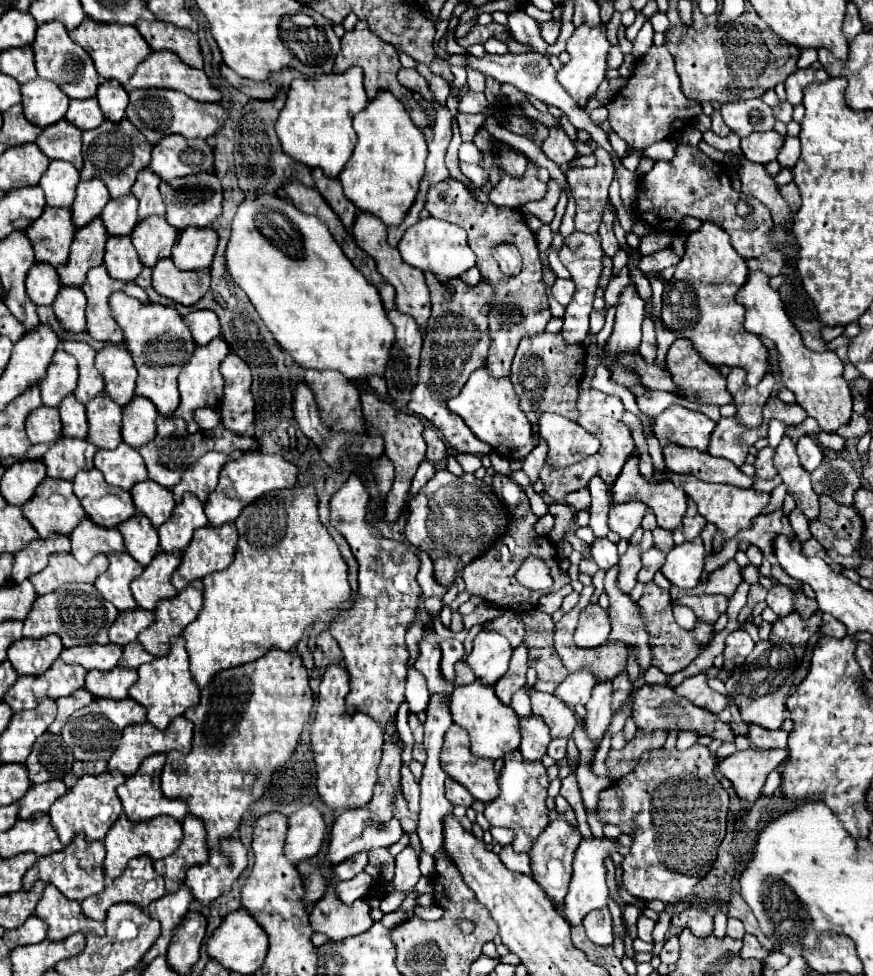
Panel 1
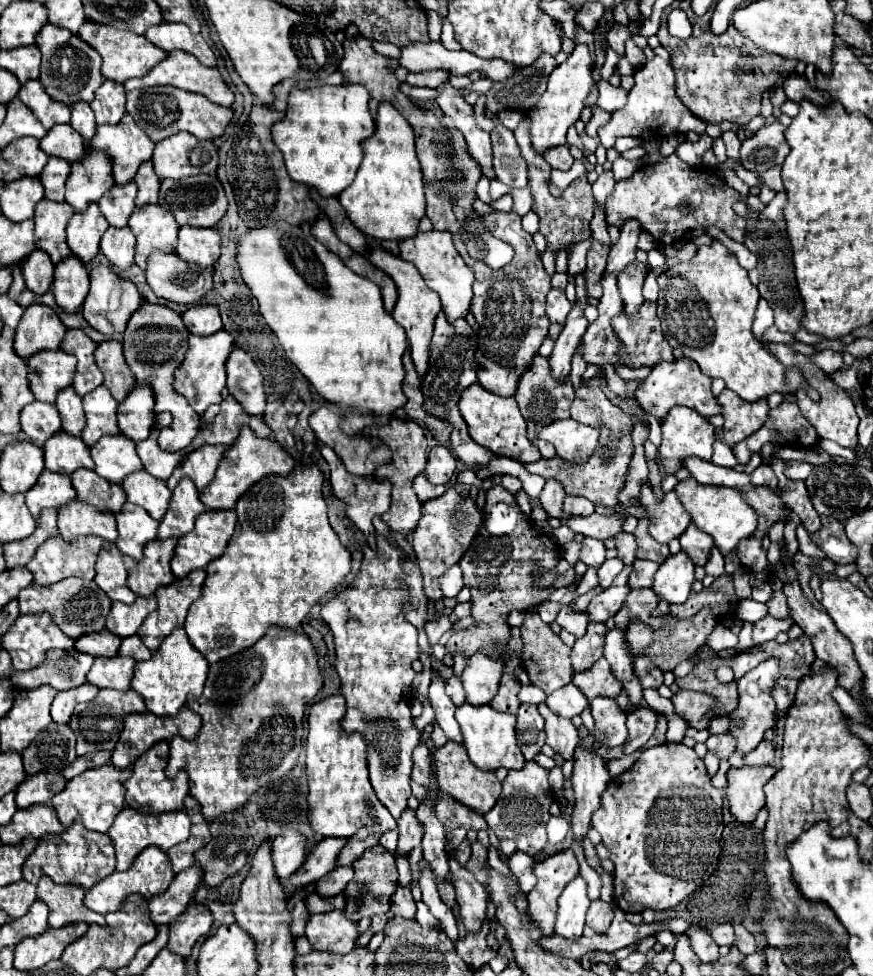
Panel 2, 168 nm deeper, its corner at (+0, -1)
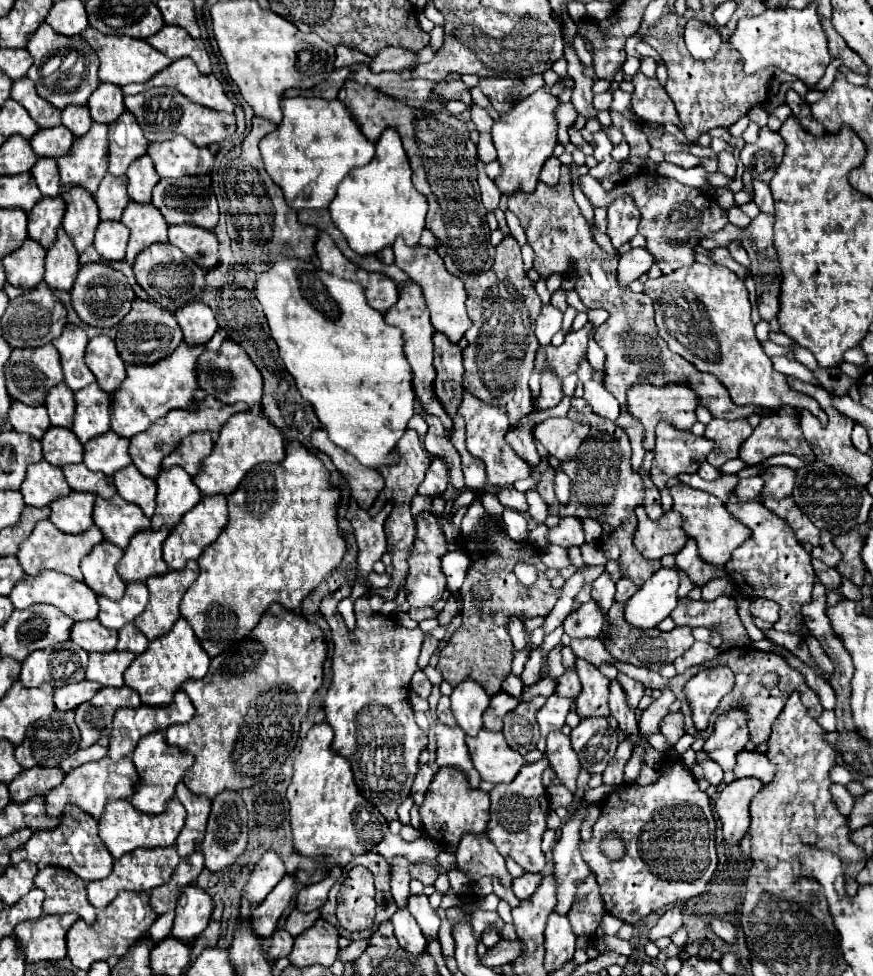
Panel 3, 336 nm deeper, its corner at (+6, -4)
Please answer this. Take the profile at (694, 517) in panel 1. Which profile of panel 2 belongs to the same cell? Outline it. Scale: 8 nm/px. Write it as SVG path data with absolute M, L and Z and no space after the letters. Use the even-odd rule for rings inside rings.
M691 523L687 527L687 531L679 537L683 551L687 551L693 559L695 565L705 565L709 551L713 547L713 539L711 535L707 535L705 531L699 531L699 527L695 527L695 523Z

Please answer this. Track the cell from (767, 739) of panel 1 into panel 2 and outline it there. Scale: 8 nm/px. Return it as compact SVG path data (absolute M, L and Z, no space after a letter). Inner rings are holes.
M761 741L751 753L745 755L745 765L773 765L775 747L771 741Z

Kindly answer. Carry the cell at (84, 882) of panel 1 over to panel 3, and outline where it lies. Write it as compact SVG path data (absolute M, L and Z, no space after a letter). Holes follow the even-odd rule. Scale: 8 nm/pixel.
M73 804L65 806L65 812L63 812L57 828L33 832L33 836L29 838L29 842L25 842L25 846L13 850L11 862L17 864L21 860L35 862L39 866L55 864L55 866L67 868L67 870L75 872L79 878L83 878L85 882L105 878L113 866L113 856L109 854L107 846L101 842L101 838L97 834L97 820Z

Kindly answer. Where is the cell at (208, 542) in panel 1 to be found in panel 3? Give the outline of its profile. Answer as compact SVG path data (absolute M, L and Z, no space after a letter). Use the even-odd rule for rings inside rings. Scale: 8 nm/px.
M223 494L203 496L201 502L197 502L197 506L193 506L193 510L189 510L189 514L185 514L185 518L181 518L181 522L171 530L171 534L163 542L163 558L165 558L167 566L171 570L181 570L189 560L197 560L201 556L201 552L219 536L219 532L225 528L225 524L227 524L225 496Z

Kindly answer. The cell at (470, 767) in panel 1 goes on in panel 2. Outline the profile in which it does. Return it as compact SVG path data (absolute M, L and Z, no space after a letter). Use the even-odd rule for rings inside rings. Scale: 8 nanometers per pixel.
M447 741L443 747L439 747L435 751L435 765L437 765L437 775L439 775L437 777L439 793L447 793L453 799L459 799L463 805L471 807L473 811L487 813L501 795L501 783L495 777L495 773L493 771L479 771L479 767L475 767L467 759L467 751L461 743Z

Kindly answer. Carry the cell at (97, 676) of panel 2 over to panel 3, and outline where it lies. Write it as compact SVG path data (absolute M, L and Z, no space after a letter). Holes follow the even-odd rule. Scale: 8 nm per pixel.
M91 652L87 662L87 680L99 682L101 686L123 686L123 672L133 662L129 652Z

